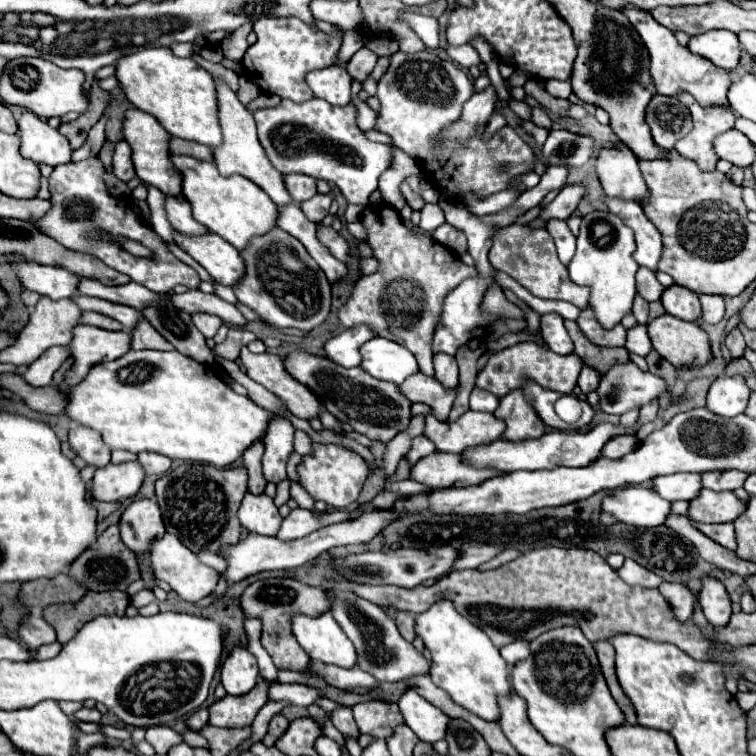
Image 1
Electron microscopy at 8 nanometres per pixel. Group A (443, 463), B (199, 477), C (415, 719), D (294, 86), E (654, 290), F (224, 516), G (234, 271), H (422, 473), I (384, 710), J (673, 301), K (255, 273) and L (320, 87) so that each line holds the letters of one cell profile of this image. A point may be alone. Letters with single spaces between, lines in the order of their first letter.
A H
B F
C
D
E
G
I
J
K
L

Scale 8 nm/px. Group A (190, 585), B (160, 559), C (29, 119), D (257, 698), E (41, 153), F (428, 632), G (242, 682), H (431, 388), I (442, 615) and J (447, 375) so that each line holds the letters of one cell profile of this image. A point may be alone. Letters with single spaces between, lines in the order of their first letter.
A B
C E
D
F I
G
H
J

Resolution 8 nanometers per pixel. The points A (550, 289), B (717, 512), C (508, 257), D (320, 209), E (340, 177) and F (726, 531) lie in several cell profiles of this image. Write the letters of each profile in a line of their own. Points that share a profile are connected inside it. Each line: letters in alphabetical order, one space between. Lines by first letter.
A C
B
D
E
F

